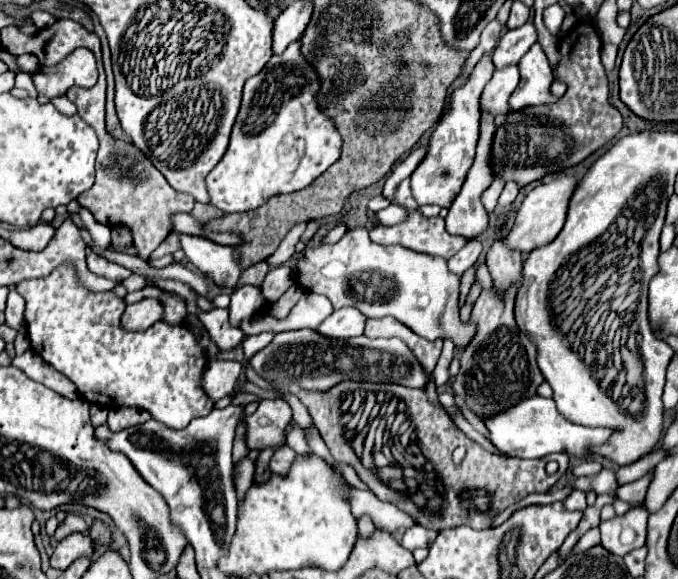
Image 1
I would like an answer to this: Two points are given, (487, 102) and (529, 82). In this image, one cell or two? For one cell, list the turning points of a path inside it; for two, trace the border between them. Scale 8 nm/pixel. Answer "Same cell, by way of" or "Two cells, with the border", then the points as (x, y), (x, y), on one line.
Two cells, with the border (509, 112), (508, 101), (510, 100), (512, 93), (518, 88), (518, 85), (520, 84), (520, 72), (518, 64)

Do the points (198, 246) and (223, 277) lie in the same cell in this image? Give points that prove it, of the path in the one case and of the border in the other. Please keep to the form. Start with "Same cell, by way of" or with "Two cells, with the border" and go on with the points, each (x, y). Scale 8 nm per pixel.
Same cell, by way of (210, 262)

